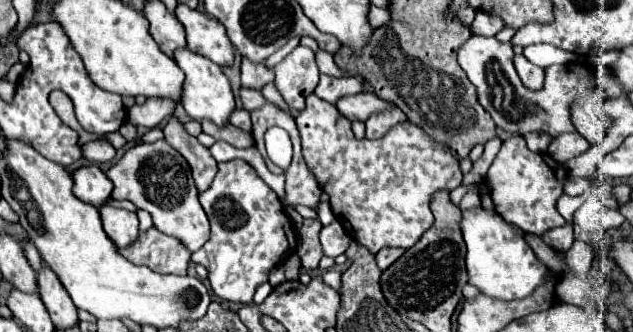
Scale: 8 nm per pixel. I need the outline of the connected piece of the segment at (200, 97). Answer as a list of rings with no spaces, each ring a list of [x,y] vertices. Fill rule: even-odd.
[[[184,48],[174,54],[174,60],[186,74],[184,90],[182,90],[182,106],[188,112],[188,116],[192,120],[198,120],[198,122],[208,118],[216,126],[230,124],[230,116],[236,110],[236,102],[234,102],[234,94],[232,94],[232,88],[230,88],[226,74],[220,72],[218,66],[214,66],[212,60],[194,56],[190,50],[184,50]]]

